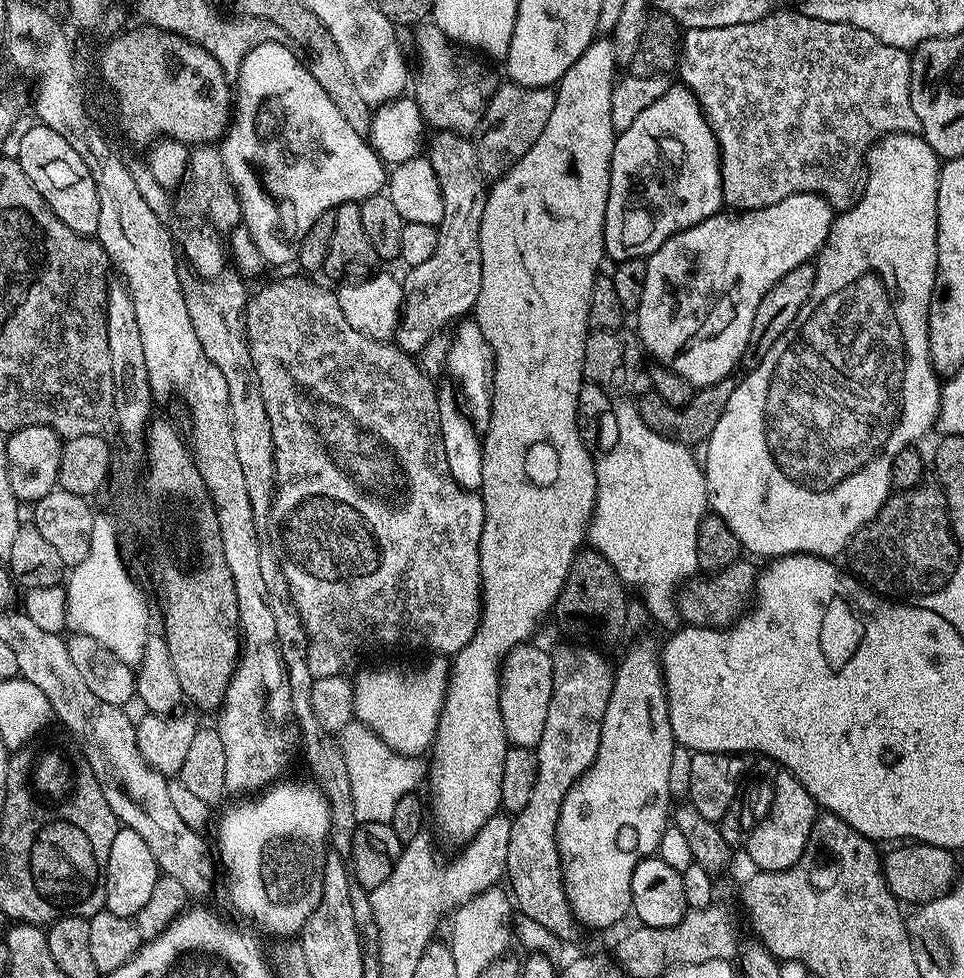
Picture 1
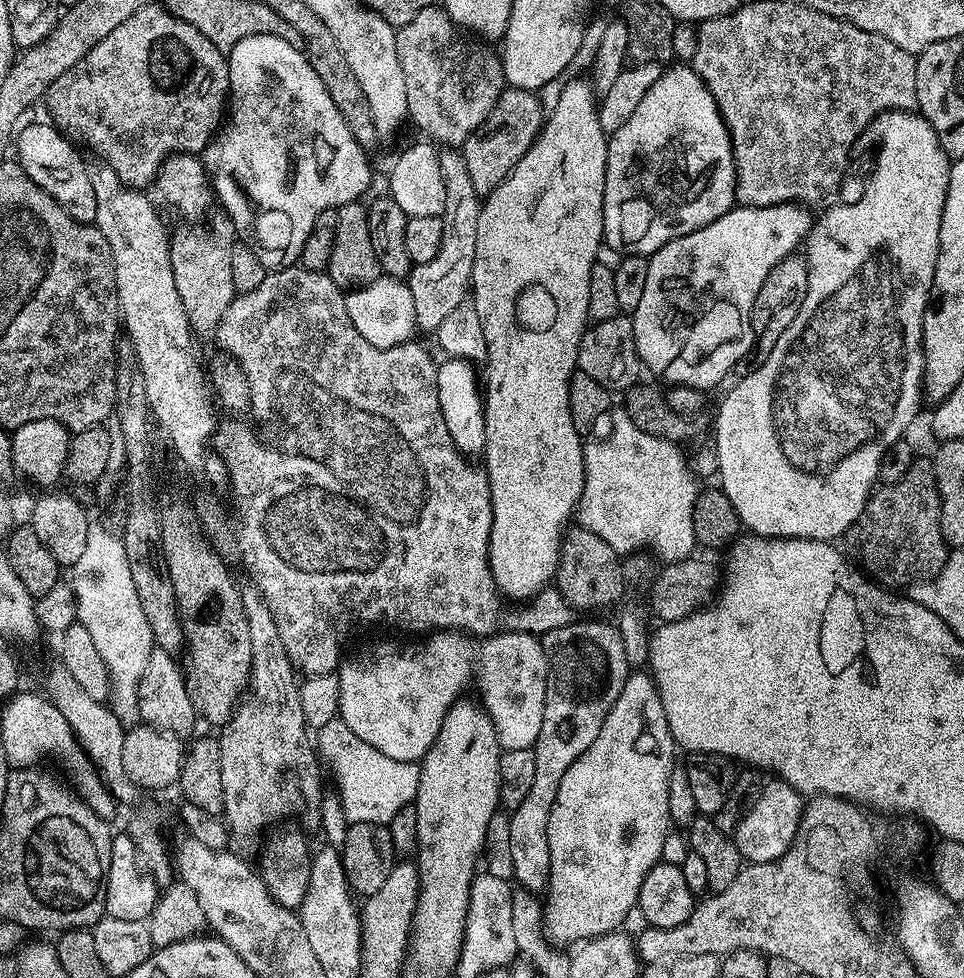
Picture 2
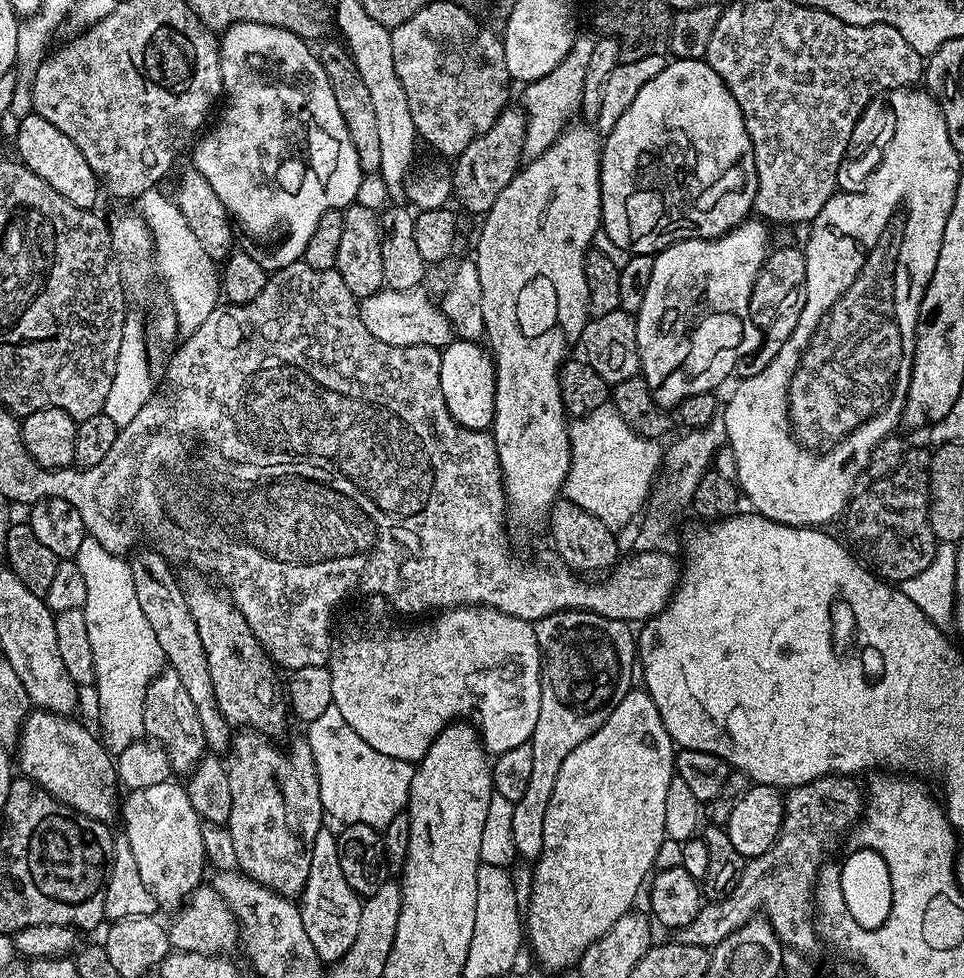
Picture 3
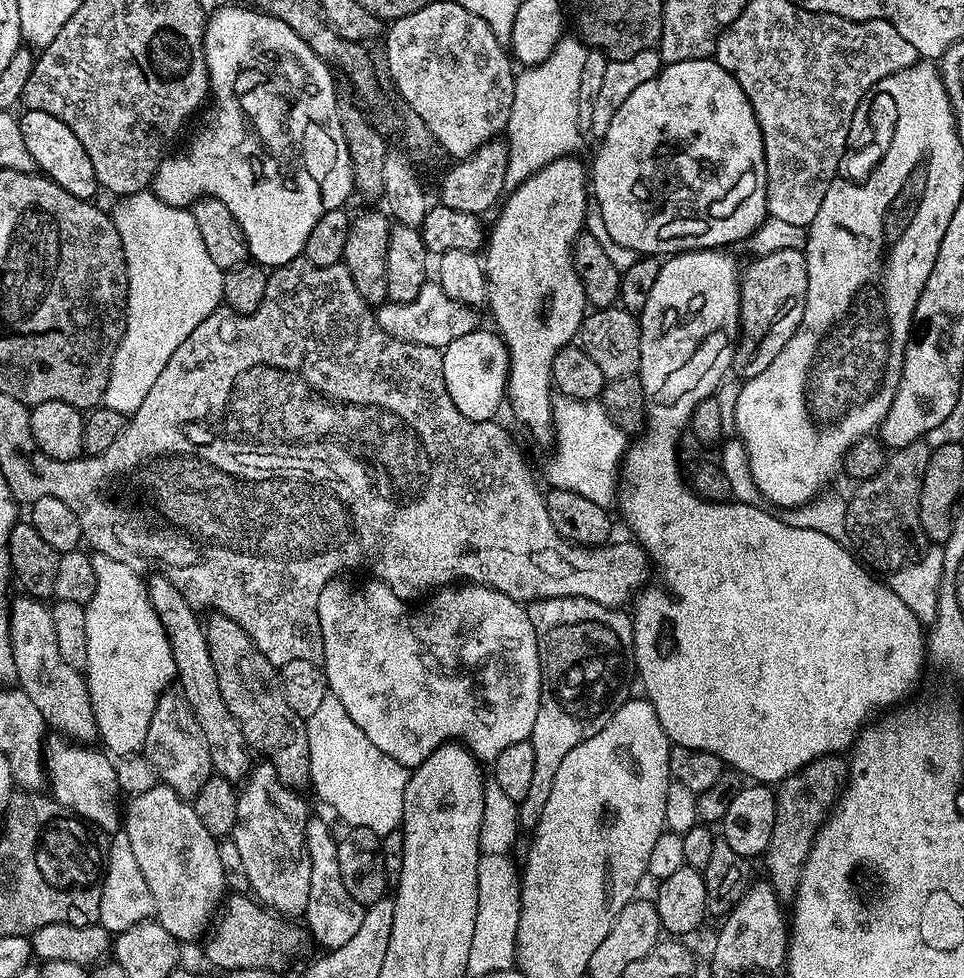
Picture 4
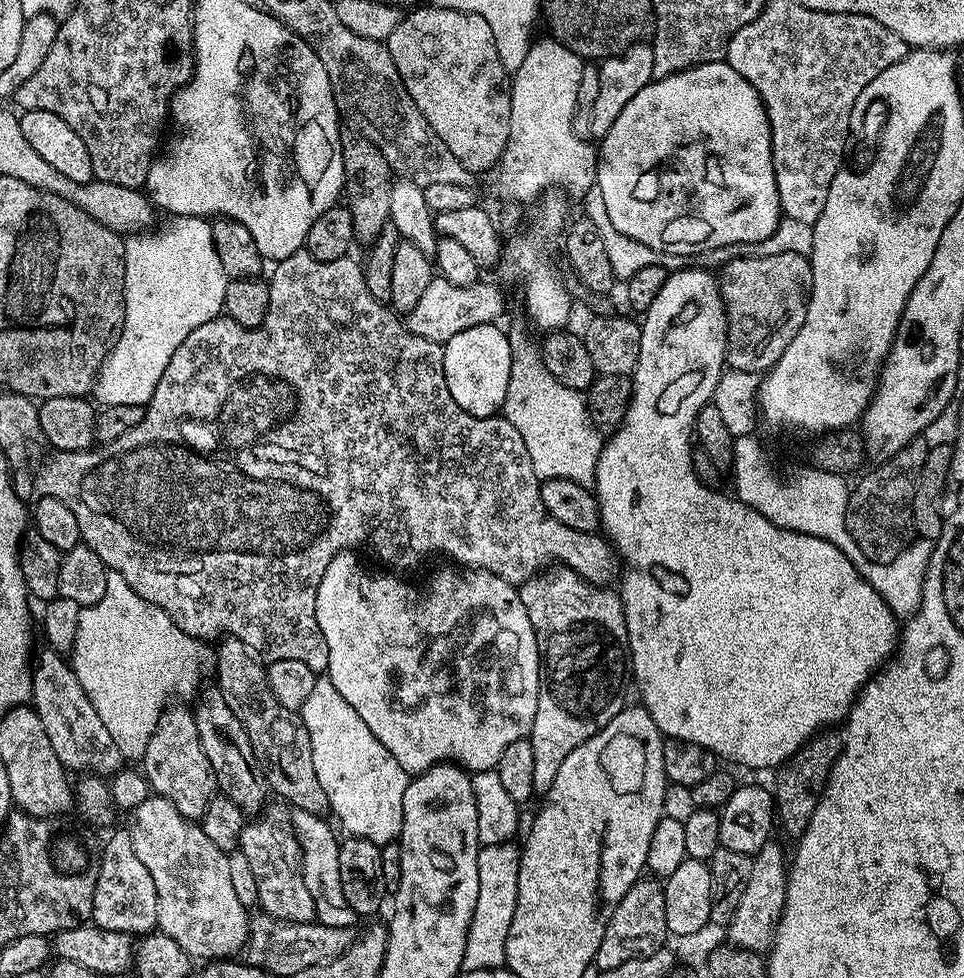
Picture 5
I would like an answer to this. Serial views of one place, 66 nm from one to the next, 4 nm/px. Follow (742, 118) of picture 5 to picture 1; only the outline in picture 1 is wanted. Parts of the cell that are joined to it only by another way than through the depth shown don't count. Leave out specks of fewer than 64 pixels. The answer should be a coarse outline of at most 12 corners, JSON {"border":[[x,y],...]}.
{"border":[[669,87],[616,137],[605,253],[647,258],[723,204],[720,147]]}

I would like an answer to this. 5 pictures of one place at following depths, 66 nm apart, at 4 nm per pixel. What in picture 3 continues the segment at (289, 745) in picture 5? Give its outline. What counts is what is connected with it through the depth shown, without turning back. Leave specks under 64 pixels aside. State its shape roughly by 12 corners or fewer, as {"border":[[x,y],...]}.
{"border":[[185,579],[214,698],[237,729],[280,738],[290,708],[246,618]]}

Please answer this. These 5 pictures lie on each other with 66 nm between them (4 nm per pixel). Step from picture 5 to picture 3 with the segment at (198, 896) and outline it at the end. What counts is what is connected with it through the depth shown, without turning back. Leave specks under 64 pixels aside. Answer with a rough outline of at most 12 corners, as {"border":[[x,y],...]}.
{"border":[[187,787],[131,789],[121,823],[159,909],[203,883],[202,821]]}

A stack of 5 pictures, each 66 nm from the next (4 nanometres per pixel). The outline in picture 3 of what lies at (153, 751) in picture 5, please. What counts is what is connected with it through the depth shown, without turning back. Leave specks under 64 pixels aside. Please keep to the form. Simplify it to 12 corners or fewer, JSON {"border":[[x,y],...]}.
{"border":[[171,670],[146,690],[144,736],[172,771],[206,754],[202,722]]}

